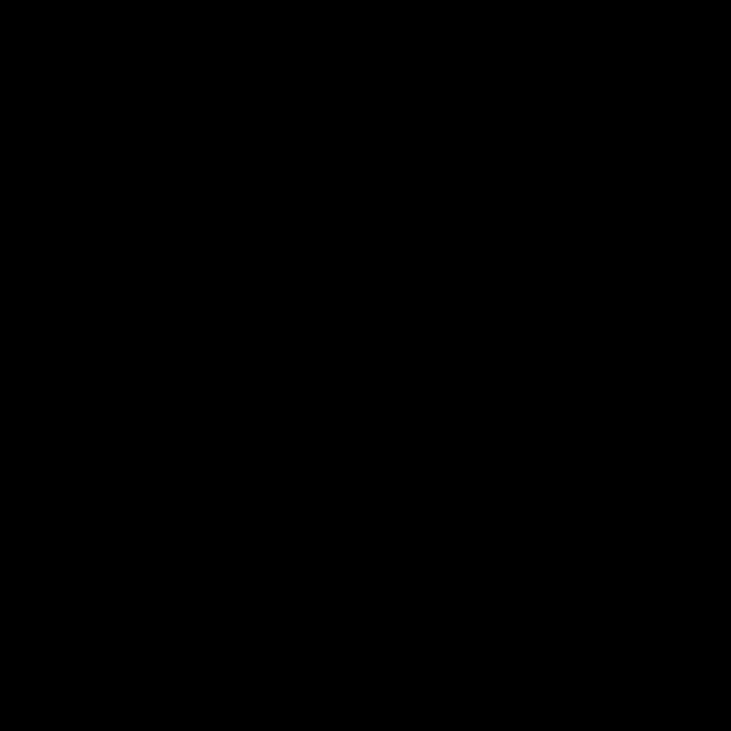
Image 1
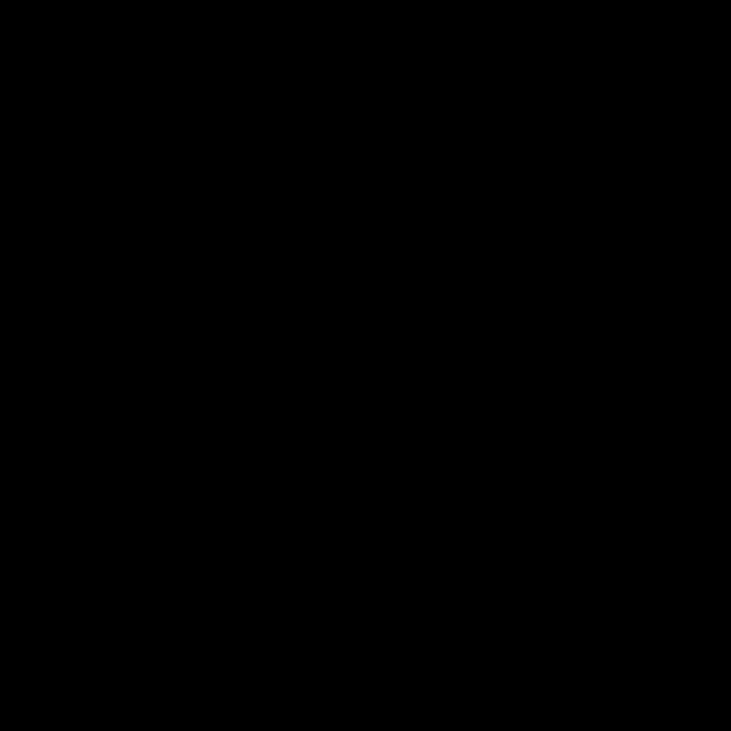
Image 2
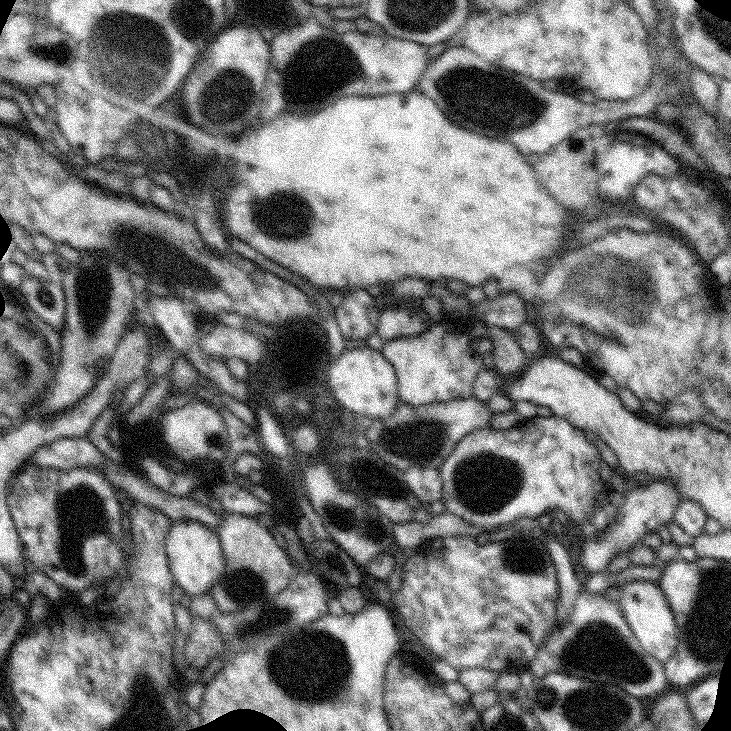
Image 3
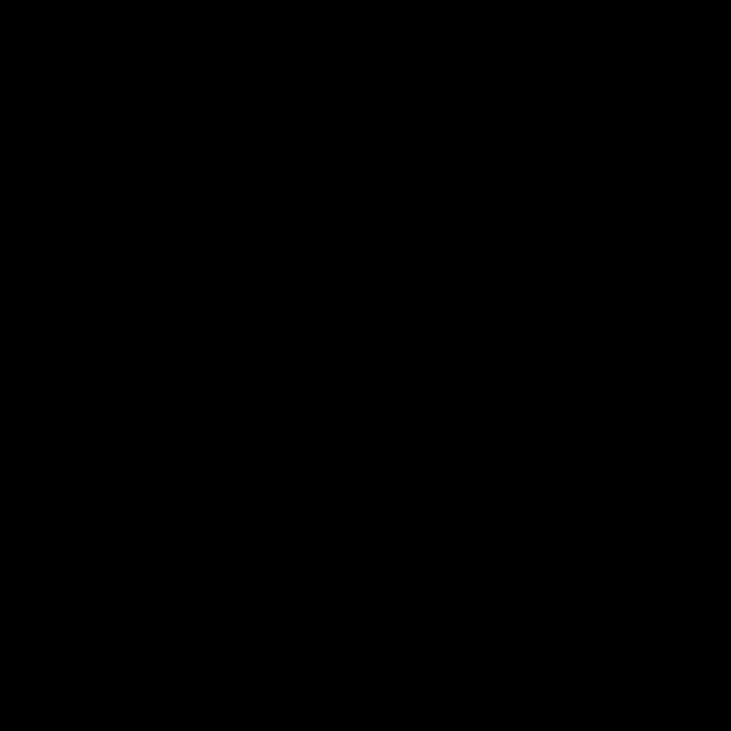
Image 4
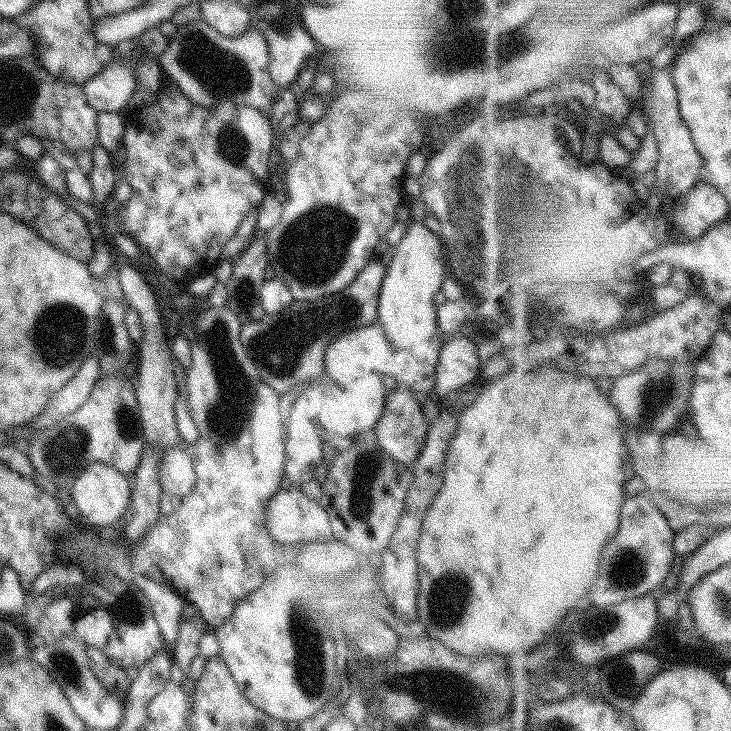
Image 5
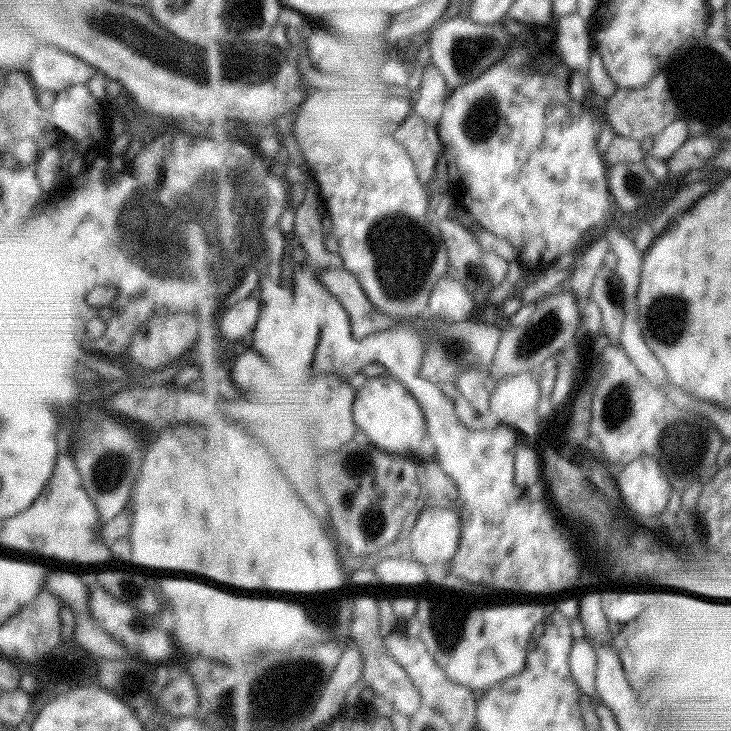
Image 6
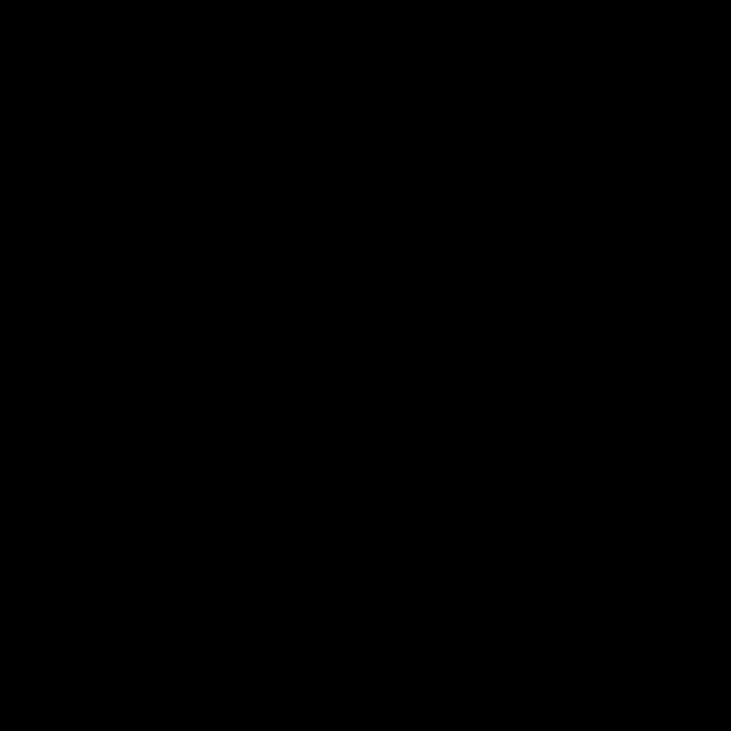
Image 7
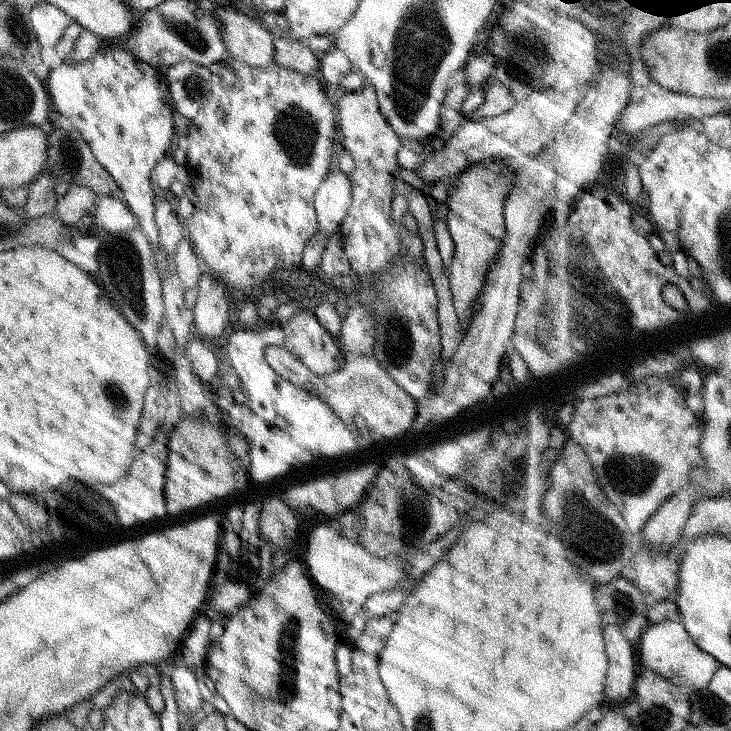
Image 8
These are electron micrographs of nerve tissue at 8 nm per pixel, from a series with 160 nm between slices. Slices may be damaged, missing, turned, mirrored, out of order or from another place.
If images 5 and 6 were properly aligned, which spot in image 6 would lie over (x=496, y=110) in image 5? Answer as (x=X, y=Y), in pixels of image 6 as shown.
(x=214, y=129)

